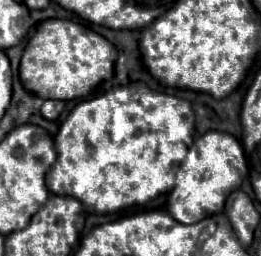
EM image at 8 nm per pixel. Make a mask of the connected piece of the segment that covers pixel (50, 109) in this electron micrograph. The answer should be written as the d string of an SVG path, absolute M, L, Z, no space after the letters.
M45 100L41 109L41 115L47 120L56 120L65 107L65 102L61 100Z

